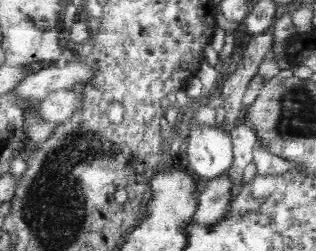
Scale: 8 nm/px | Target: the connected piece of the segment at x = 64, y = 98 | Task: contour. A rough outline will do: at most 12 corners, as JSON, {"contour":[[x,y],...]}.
{"contour":[[56,89],[38,101],[37,116],[60,124],[77,108],[72,91]]}

